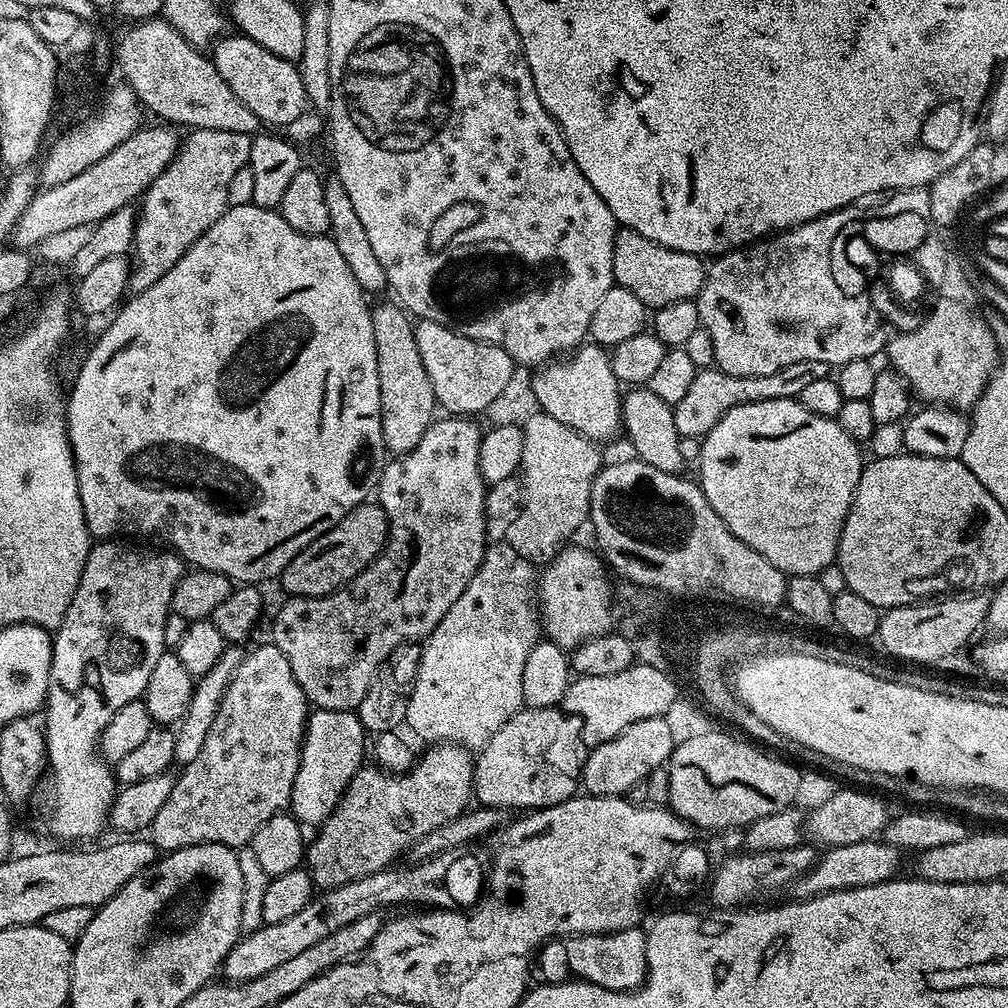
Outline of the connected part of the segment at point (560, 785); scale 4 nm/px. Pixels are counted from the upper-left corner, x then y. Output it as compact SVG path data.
M563 707L521 708L479 749L475 757L474 796L485 808L535 810L577 795L586 745L582 722Z

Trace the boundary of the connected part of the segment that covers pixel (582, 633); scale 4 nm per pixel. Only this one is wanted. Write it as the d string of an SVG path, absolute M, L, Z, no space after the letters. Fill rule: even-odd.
M572 547L561 548L552 560L543 565L538 576L538 611L543 635L565 650L574 649L592 636L601 636L604 632L613 631L614 628L614 584L608 581L610 572L605 561L591 547Z

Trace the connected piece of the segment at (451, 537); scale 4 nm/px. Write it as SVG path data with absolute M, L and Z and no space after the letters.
M449 415L444 419L448 420L443 420L443 418L433 420L432 425L426 430L422 442L418 442L418 446L414 446L414 450L410 450L405 456L389 459L378 477L378 493L380 492L378 503L388 518L387 543L380 549L379 556L364 571L358 573L335 592L328 592L325 596L288 596L285 604L277 610L276 617L272 620L271 643L276 644L278 650L282 650L282 654L286 654L286 662L290 662L290 670L294 670L294 678L298 682L298 686L302 686L308 703L313 709L356 712L362 698L366 698L366 690L370 690L370 682L376 679L382 666L387 665L390 653L398 646L420 642L427 638L434 630L434 626L438 626L438 622L442 622L442 618L446 618L446 610L450 610L450 606L454 606L454 602L458 602L458 594L462 594L462 590L466 590L470 578L474 578L478 566L484 561L486 547L484 535L488 532L490 521L484 514L486 485L478 470L482 428L479 428L475 424L477 421L472 418Z

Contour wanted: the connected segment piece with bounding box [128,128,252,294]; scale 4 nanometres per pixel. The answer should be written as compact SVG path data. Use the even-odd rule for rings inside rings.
M197 128L181 139L175 158L166 166L166 170L162 170L162 174L158 174L158 178L154 178L139 201L136 233L130 253L134 263L128 273L129 293L135 294L154 286L154 282L158 282L158 278L162 278L162 274L166 274L166 270L170 270L170 266L174 266L174 262L178 262L178 258L182 258L182 254L186 254L186 250L190 250L190 246L194 246L194 242L198 242L198 238L202 238L202 234L206 234L206 230L210 230L210 226L218 222L218 218L222 218L229 207L226 189L234 179L235 172L247 168L251 145L251 136L230 130Z

